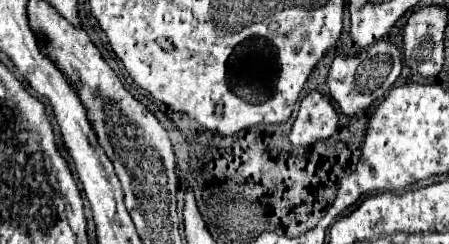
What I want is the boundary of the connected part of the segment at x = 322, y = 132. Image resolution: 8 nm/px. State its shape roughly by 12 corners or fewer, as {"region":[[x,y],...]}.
{"region":[[308,92],[290,142],[310,146],[338,128],[332,100]]}

